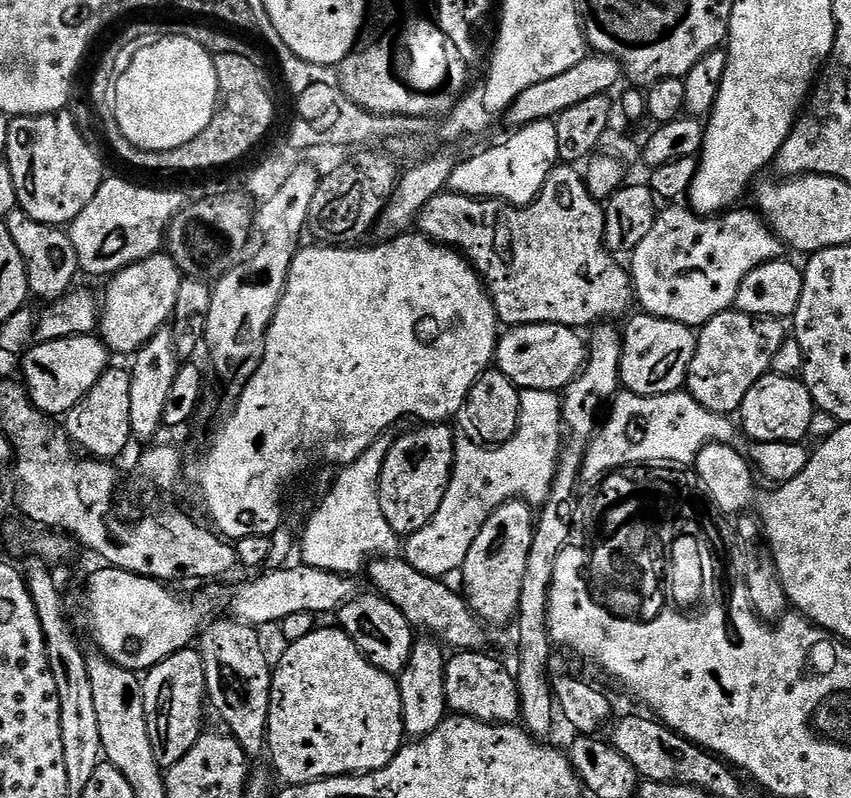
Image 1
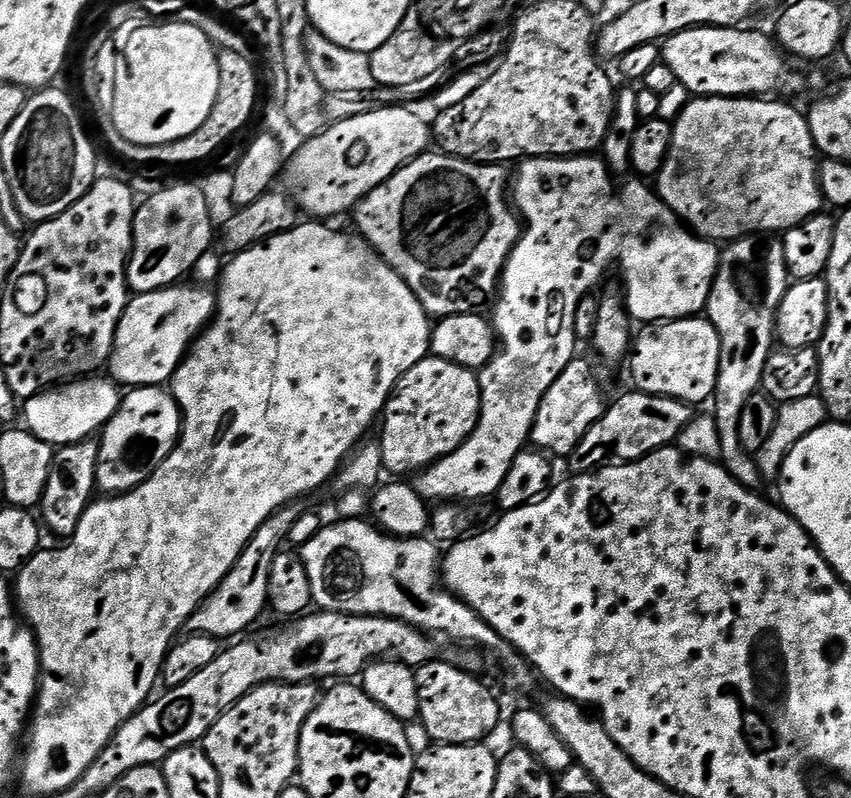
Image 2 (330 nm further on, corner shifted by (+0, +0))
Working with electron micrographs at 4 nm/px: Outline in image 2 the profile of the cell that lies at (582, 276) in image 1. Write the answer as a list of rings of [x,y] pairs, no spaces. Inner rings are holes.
[[[429,150],[356,205],[359,235],[410,286],[429,317],[480,314],[495,301],[508,255],[522,231],[510,207],[510,176],[504,172],[498,164],[476,164]]]

